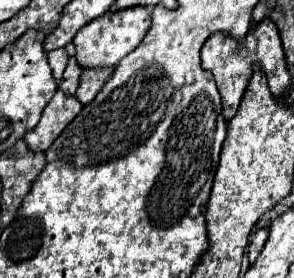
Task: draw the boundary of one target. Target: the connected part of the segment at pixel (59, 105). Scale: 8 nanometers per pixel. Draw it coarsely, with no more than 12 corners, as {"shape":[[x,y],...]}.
{"shape":[[58,89],[38,125],[24,137],[34,151],[48,145],[80,113],[76,97]]}

